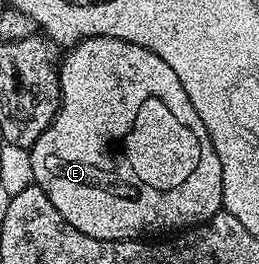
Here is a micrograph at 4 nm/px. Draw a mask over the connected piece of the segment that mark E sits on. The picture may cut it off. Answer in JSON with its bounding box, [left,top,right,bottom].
[29,36,223,240]

